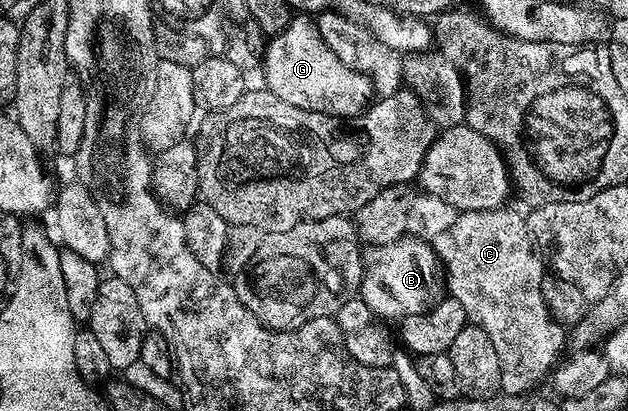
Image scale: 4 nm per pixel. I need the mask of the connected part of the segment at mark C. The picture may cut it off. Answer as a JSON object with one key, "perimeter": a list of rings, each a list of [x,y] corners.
{"perimeter":[[[511,207],[501,209],[477,209],[466,210],[460,212],[455,218],[453,227],[446,228],[441,231],[441,235],[437,235],[433,242],[435,254],[439,257],[439,263],[443,266],[445,274],[445,289],[453,299],[457,299],[457,303],[461,303],[461,307],[465,307],[465,315],[470,324],[481,327],[481,331],[485,331],[485,335],[489,335],[489,339],[493,343],[493,348],[497,351],[497,359],[501,359],[501,383],[500,390],[507,395],[527,395],[527,392],[538,383],[539,380],[546,378],[552,372],[557,360],[560,358],[563,347],[564,326],[555,318],[549,315],[549,311],[545,307],[545,301],[541,299],[541,283],[545,276],[545,265],[541,260],[531,239],[531,233],[527,229],[527,223],[524,214],[521,212],[514,213]]]}

